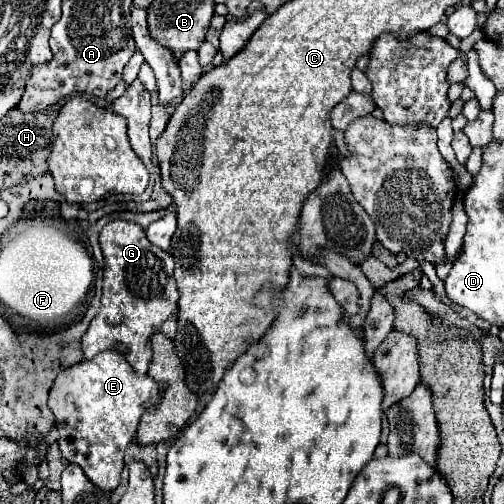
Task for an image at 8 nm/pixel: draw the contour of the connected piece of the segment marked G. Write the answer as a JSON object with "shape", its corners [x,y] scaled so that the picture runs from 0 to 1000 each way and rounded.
{"shape":[[[226,437],[210,444],[198,460],[198,484],[202,504],[210,516],[206,528],[206,579],[202,579],[202,611],[190,623],[190,631],[179,639],[175,659],[163,667],[163,698],[167,710],[187,710],[190,702],[206,694],[234,694],[254,722],[274,738],[290,742],[298,714],[302,714],[302,687],[298,671],[306,659],[317,655],[321,639],[349,615],[353,603],[353,567],[345,556],[345,512],[325,500],[321,492],[310,492],[294,472],[282,448],[250,437]]]}

